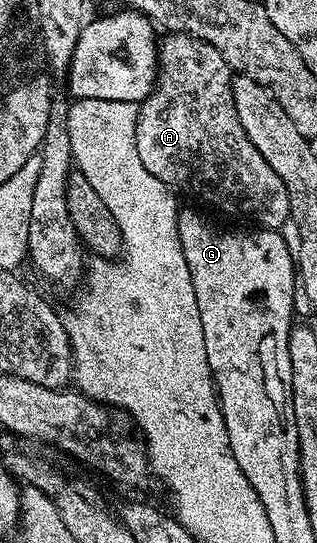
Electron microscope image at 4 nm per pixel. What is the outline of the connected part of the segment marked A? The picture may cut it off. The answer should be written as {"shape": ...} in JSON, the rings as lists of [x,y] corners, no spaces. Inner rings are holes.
{"shape":[[[170,32],[165,37],[157,47],[158,71],[154,90],[138,108],[136,150],[140,152],[144,168],[175,192],[191,190],[210,206],[243,214],[250,221],[247,223],[255,227],[281,231],[291,221],[288,188],[284,188],[284,180],[272,172],[272,164],[256,152],[256,144],[252,144],[248,132],[244,132],[244,124],[240,124],[234,103],[235,75],[229,64],[212,44],[196,36]]]}

